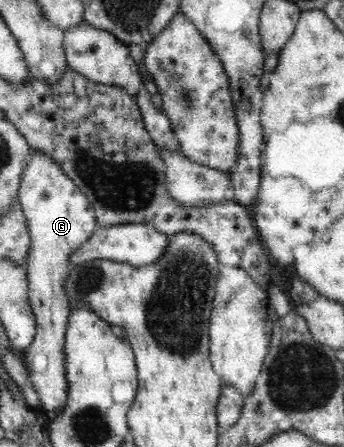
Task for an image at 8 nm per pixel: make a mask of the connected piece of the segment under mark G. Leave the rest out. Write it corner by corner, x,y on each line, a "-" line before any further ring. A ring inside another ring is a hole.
32,149
29,159
17,191
31,239
25,265
28,280
26,292
36,325
34,341
25,350
24,365
34,390
39,394
40,409
52,423
64,411
68,399
64,344
71,305
64,281
72,267
70,255
90,239
97,223
92,204
74,180
54,162
54,158

